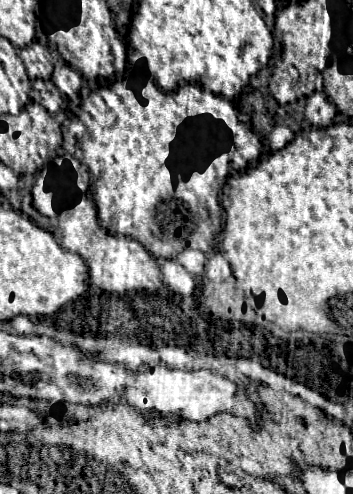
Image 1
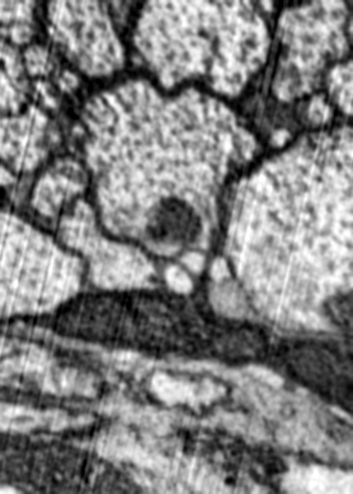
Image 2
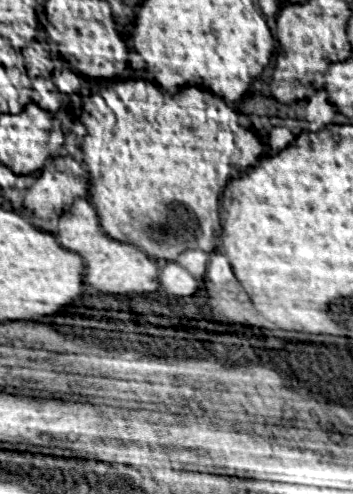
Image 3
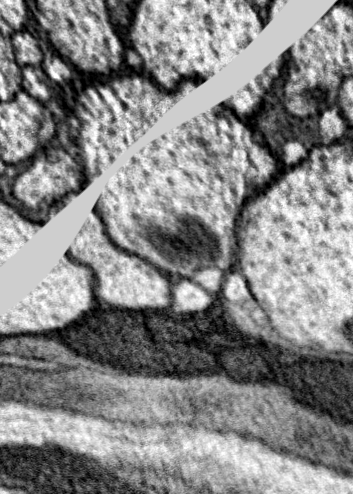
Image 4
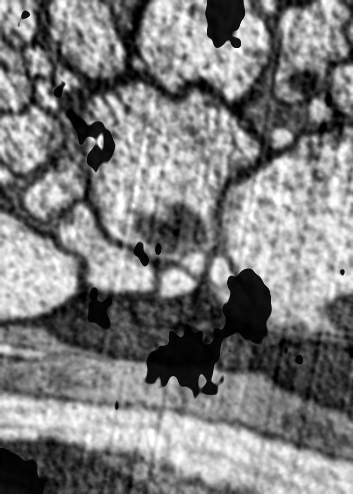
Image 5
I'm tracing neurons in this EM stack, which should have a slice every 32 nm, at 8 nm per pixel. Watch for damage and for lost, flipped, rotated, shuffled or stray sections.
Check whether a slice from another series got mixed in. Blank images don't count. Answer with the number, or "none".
none

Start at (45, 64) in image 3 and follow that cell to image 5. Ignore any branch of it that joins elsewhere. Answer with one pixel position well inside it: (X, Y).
(38, 64)

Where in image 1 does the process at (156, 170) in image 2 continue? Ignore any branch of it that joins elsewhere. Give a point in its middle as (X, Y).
(158, 159)

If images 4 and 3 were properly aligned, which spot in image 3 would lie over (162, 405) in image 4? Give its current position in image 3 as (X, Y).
(148, 389)

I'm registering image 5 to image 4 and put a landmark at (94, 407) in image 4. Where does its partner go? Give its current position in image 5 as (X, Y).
(81, 393)

